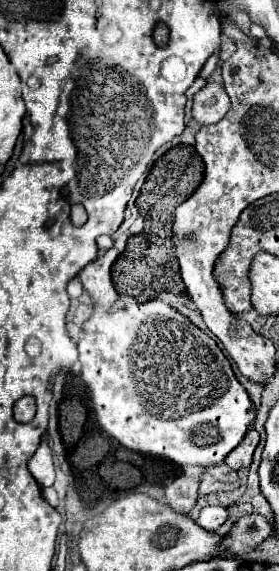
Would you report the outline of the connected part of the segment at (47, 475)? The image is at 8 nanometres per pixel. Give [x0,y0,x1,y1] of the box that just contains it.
[28,441,54,489]

